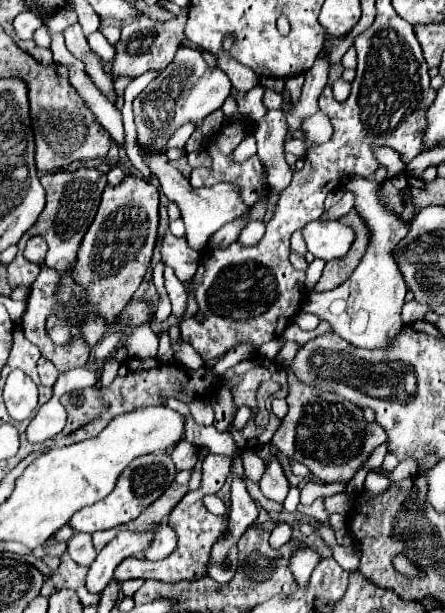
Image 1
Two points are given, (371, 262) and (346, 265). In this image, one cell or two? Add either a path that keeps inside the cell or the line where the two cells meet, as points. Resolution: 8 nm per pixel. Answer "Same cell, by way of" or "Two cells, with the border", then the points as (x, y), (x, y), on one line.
Two cells, with the border (313, 290), (318, 293), (325, 293), (339, 287), (352, 276), (362, 257), (364, 257), (367, 246), (370, 244), (370, 230), (355, 208)

